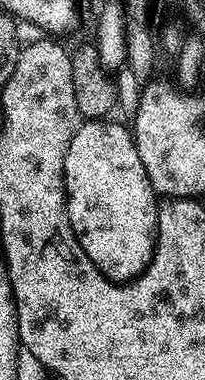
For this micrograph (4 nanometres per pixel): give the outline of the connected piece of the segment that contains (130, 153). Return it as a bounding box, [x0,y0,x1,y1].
[64,121,160,282]

